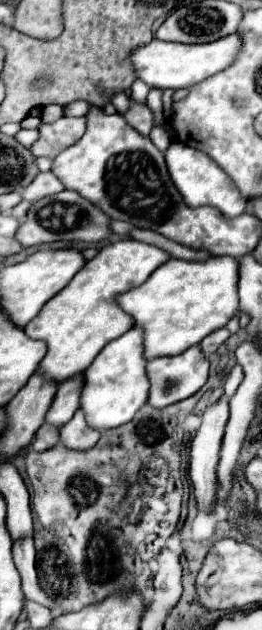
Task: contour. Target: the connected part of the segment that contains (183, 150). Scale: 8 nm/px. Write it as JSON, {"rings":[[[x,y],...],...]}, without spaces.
{"rings":[[[172,142],[166,150],[166,164],[168,172],[172,176],[172,182],[180,190],[184,202],[188,206],[214,206],[226,216],[238,216],[246,208],[246,200],[242,198],[240,190],[234,186],[234,180],[212,160],[208,158],[202,150],[190,148],[180,142]]]}

